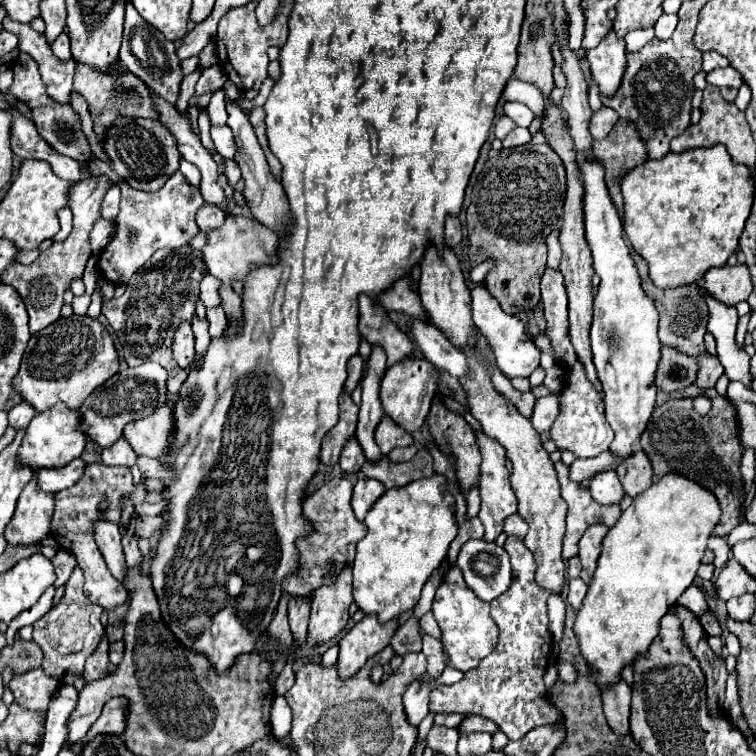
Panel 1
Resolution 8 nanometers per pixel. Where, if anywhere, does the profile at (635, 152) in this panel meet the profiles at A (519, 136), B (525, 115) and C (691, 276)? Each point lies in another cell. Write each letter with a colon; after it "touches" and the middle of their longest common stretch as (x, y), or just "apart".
A: apart
B: apart
C: touches (620, 187)

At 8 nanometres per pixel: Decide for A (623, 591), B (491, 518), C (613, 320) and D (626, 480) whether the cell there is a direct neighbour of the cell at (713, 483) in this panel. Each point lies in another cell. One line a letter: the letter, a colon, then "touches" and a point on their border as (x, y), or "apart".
A: touches (701, 486)
B: apart
C: touches (646, 424)
D: touches (649, 461)

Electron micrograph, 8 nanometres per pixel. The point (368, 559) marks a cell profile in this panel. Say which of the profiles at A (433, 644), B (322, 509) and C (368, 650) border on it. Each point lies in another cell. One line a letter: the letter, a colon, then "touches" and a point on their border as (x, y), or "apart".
A: apart
B: touches (359, 541)
C: touches (381, 621)

